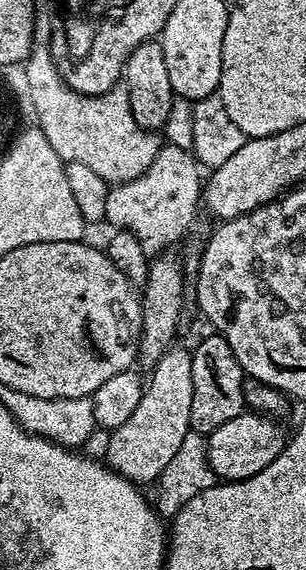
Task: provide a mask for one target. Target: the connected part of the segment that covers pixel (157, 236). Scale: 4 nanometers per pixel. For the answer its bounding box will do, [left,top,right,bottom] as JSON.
[106,144,203,258]

